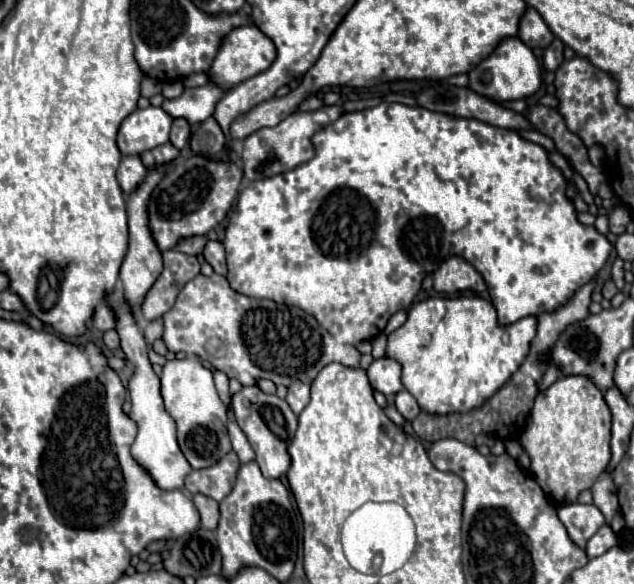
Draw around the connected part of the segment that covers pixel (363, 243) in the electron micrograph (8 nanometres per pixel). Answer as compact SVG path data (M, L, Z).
M384 101L384 103L380 103L378 107L372 107L372 109L354 111L354 113L344 113L338 121L334 121L334 123L330 123L328 127L320 129L320 131L312 137L312 143L314 143L314 147L316 147L316 155L314 155L308 163L304 163L304 165L300 165L300 167L296 167L296 169L292 169L292 171L288 171L288 173L284 173L284 175L276 175L276 177L270 177L270 179L254 181L252 185L248 185L246 189L240 191L238 203L236 203L236 207L234 207L234 213L232 213L232 217L230 217L230 223L228 223L228 227L226 227L226 237L224 237L222 243L224 243L226 259L228 259L228 281L230 281L230 287L232 287L234 291L244 293L244 295L250 295L250 297L256 297L256 299L270 299L270 301L276 301L276 303L284 303L284 305L292 305L292 307L304 309L306 313L312 313L312 315L320 321L320 325L324 325L324 329L328 329L328 331L332 333L332 337L334 337L336 341L340 341L340 343L358 345L358 343L362 343L362 341L368 341L368 339L376 337L378 333L384 331L388 319L390 319L396 311L408 309L408 307L410 307L410 303L412 303L412 299L416 297L416 293L420 291L420 283L422 283L422 279L424 279L424 267L422 267L422 263L420 263L414 255L436 255L436 265L438 265L440 259L446 261L446 259L450 257L450 245L452 245L452 247L456 245L456 255L462 255L468 263L472 263L472 265L484 275L486 287L488 287L488 291L490 291L490 299L492 299L492 303L494 303L494 307L496 307L496 311L498 311L498 319L500 319L500 323L506 325L506 323L514 323L514 321L518 321L518 319L522 319L522 317L526 317L526 315L542 315L544 311L552 311L552 309L556 309L558 305L566 303L568 297L570 297L578 287L586 285L586 283L596 275L596 271L606 263L608 253L610 253L610 249L612 249L610 243L608 243L608 239L606 239L604 235L600 235L594 227L588 227L588 225L578 223L578 219L576 219L576 209L574 209L572 201L566 197L566 185L568 185L568 183L566 183L566 179L562 177L562 173L550 163L546 149L540 147L540 145L536 145L536 143L530 143L530 141L522 139L522 137L520 137L516 131L512 131L512 129L494 127L494 125L488 125L488 123L482 123L482 121L476 121L476 119L458 119L458 117L450 117L450 115L442 115L442 113L428 111L428 109L424 109L424 107L408 107L408 105L402 105L402 103L386 103L386 101Z

